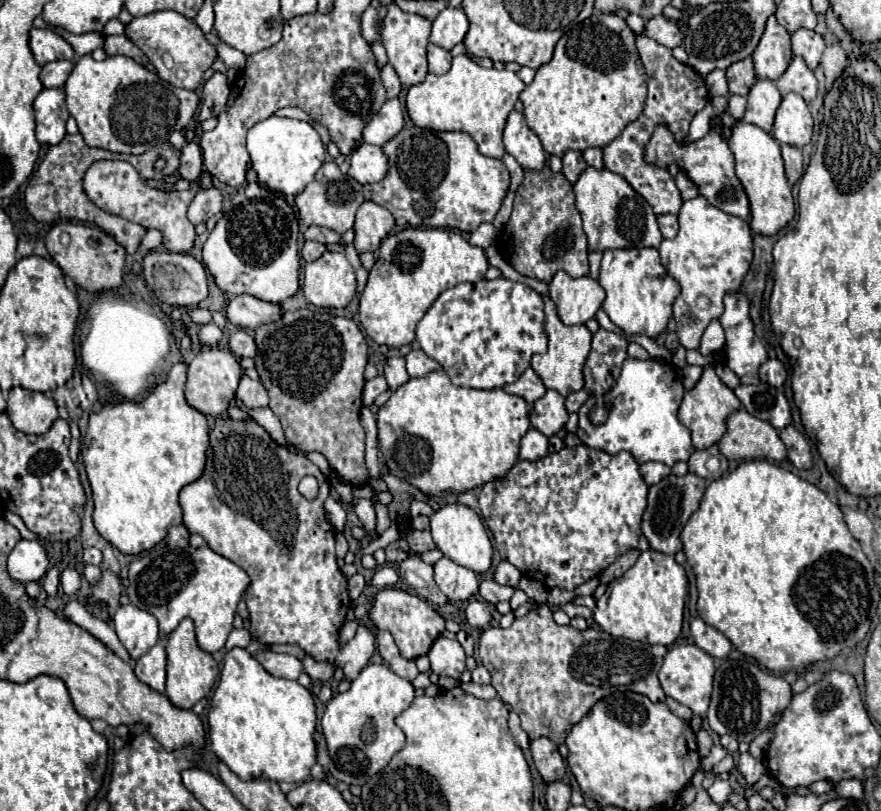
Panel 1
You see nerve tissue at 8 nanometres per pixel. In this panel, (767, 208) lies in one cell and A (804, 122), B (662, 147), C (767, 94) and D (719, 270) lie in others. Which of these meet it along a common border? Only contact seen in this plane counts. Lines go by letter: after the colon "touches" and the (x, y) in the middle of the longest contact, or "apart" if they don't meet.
A: touches (775, 138)
B: touches (739, 179)
C: touches (756, 124)
D: touches (750, 227)

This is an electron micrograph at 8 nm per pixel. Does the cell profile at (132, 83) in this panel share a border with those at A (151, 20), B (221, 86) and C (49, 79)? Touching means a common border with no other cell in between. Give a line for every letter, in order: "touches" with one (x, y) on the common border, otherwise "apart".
A: touches (174, 85)
B: touches (198, 106)
C: touches (68, 74)

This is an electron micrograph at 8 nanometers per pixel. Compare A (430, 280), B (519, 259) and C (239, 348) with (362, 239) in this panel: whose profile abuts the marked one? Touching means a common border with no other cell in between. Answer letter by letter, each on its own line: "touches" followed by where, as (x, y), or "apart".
A: touches (383, 239)
B: apart
C: apart

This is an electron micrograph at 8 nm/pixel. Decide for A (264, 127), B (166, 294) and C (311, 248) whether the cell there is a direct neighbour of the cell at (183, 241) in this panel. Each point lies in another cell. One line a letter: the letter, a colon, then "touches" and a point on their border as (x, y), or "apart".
A: apart
B: touches (174, 252)
C: apart

